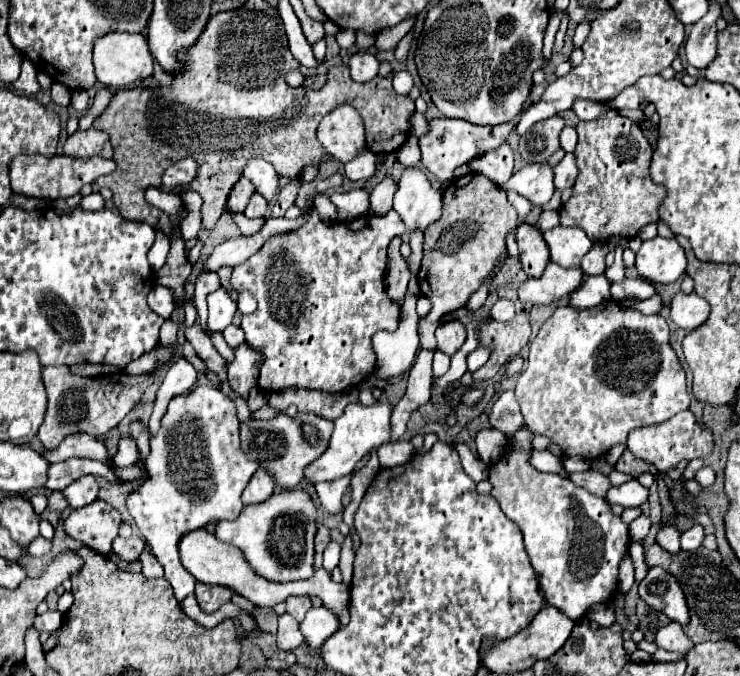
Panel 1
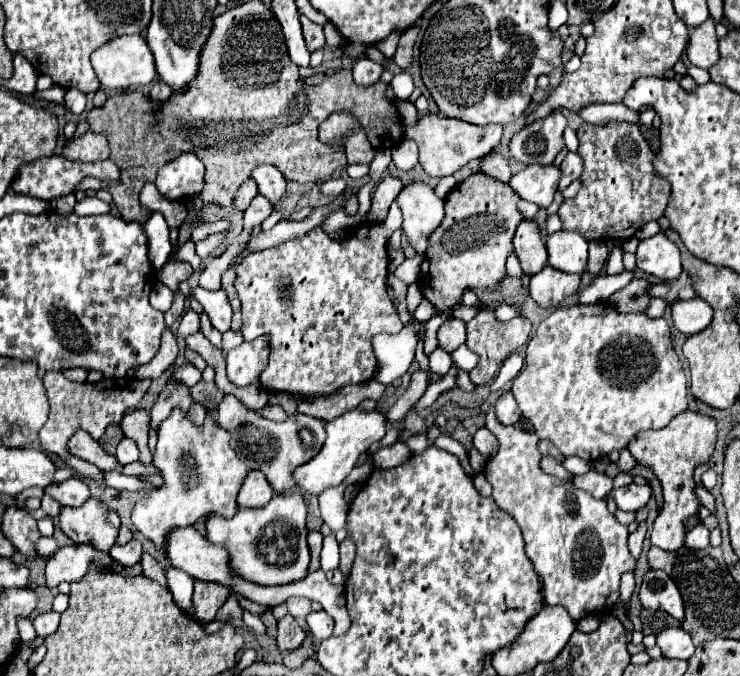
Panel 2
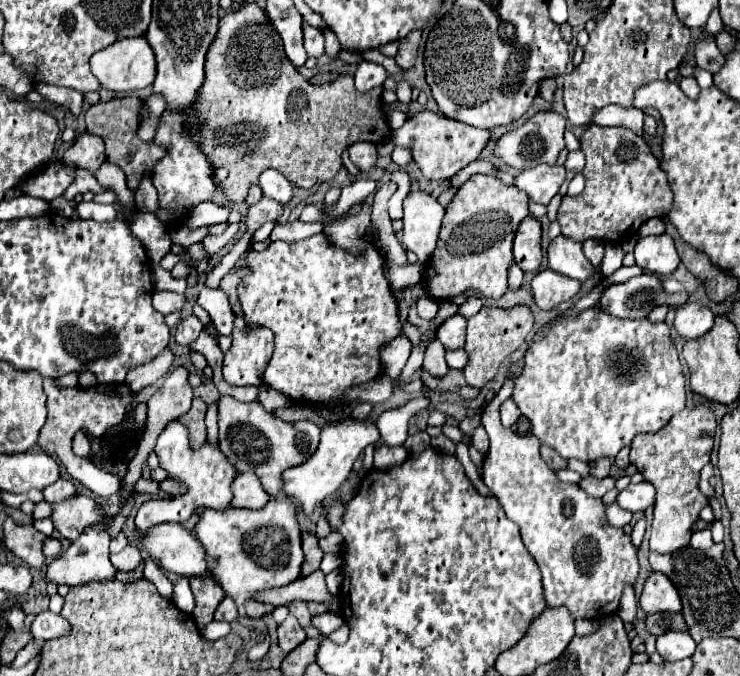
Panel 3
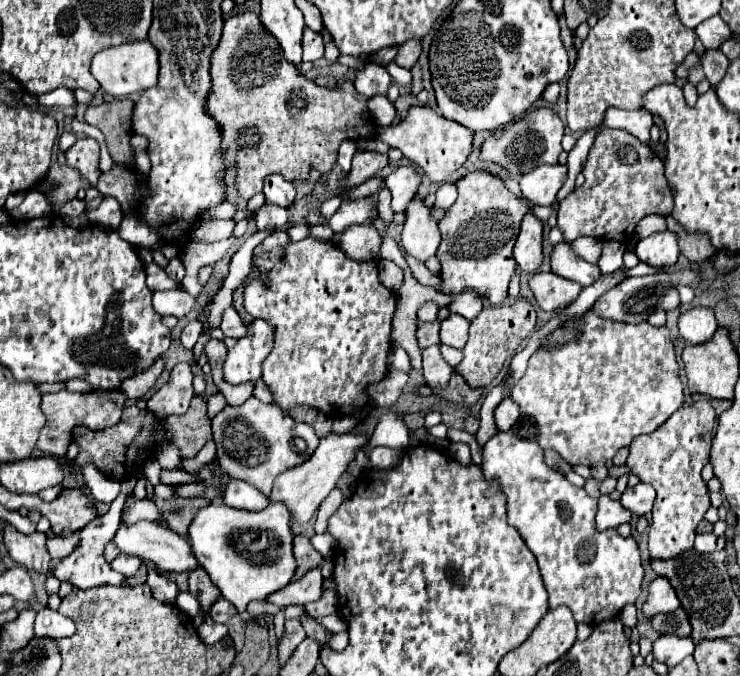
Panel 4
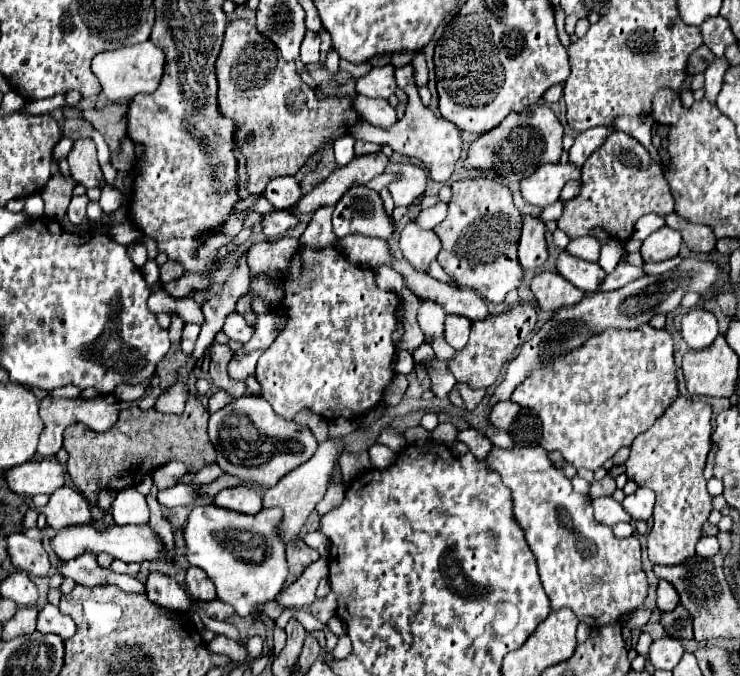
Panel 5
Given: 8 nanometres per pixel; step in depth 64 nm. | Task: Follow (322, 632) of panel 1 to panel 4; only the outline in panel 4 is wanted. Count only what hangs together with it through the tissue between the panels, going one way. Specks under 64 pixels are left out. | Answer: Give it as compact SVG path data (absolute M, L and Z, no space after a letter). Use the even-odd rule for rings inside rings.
M338 612L328 614L328 616L324 616L324 618L318 618L316 622L322 624L328 632L340 632L340 630L346 630L346 620L344 620Z

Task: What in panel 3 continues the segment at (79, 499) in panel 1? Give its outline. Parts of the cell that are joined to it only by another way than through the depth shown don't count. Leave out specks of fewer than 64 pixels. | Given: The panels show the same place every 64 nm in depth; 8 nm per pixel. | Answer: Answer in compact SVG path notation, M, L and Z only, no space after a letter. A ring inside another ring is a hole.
M66 478L56 480L56 482L50 484L48 488L44 488L42 492L44 492L44 498L46 498L48 502L52 502L52 504L64 502L64 500L68 500L68 498L72 498L72 496L78 496L76 484L74 484L72 480L66 480Z

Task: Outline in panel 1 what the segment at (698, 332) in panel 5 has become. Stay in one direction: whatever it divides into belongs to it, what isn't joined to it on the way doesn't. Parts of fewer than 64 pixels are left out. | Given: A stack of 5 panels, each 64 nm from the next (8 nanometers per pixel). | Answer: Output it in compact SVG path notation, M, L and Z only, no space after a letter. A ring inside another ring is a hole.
M678 292L672 298L670 318L678 328L694 330L708 318L708 314L710 314L710 304L702 296L696 296L696 292L690 294Z

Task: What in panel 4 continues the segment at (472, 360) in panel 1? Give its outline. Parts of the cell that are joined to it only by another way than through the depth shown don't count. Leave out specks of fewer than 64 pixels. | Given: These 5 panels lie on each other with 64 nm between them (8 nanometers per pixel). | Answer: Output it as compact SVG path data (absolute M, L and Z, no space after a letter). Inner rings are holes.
M442 346L442 356L444 356L444 360L452 368L456 368L460 364L460 360L462 360L462 352L460 350L454 350L454 348L448 348L448 346Z

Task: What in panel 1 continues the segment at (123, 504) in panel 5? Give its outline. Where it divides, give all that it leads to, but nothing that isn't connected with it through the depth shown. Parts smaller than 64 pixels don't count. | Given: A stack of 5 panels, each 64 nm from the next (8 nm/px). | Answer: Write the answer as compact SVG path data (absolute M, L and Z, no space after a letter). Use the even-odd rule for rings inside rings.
M196 386L188 394L174 396L158 434L150 436L150 454L144 460L144 468L148 479L128 497L128 512L148 542L150 552L164 566L176 600L182 602L194 592L196 578L182 566L178 542L184 534L204 528L208 522L236 520L244 508L240 500L242 490L258 470L258 464L240 450L236 404L214 386Z

